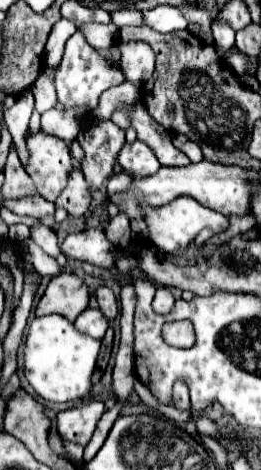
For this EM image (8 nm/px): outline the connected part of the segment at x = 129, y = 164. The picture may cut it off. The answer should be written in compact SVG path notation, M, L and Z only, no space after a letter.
M138 139L133 145L129 145L129 143L123 145L123 149L119 151L117 161L125 171L132 174L133 181L153 175L161 167L153 149L147 143Z

